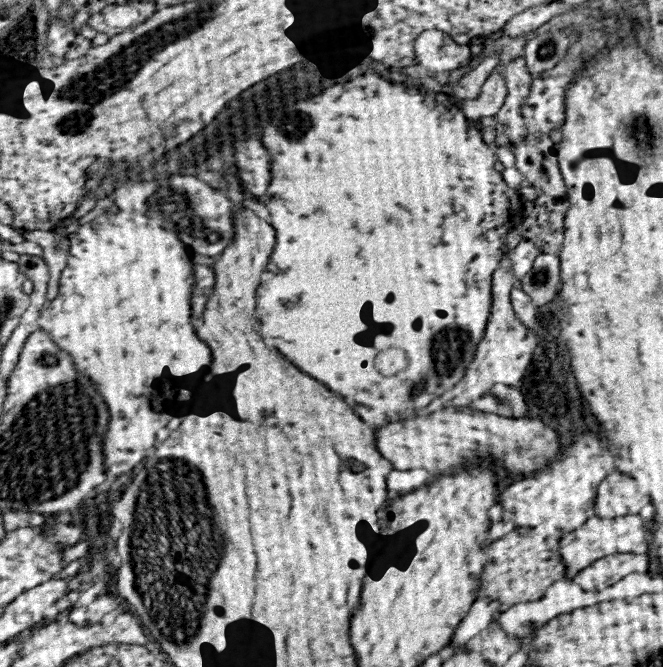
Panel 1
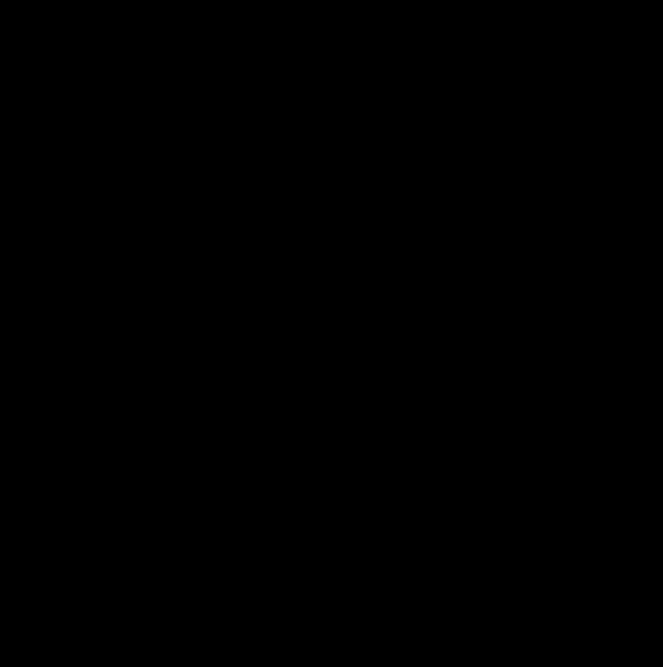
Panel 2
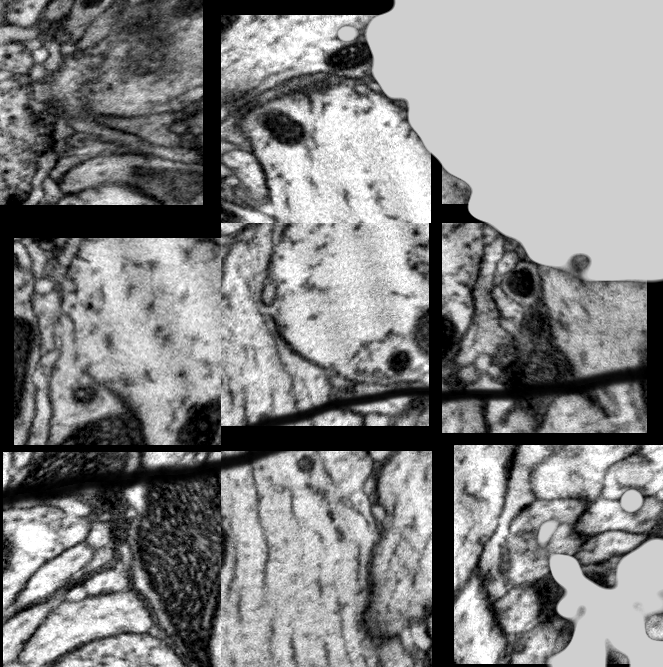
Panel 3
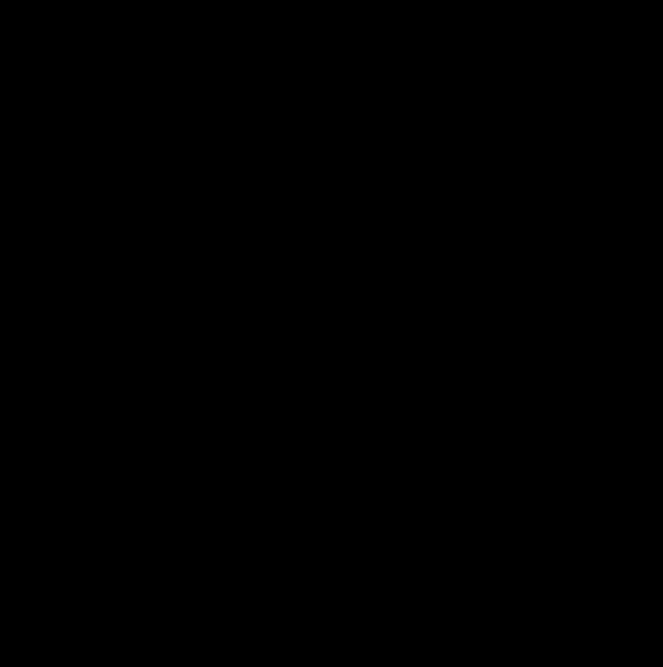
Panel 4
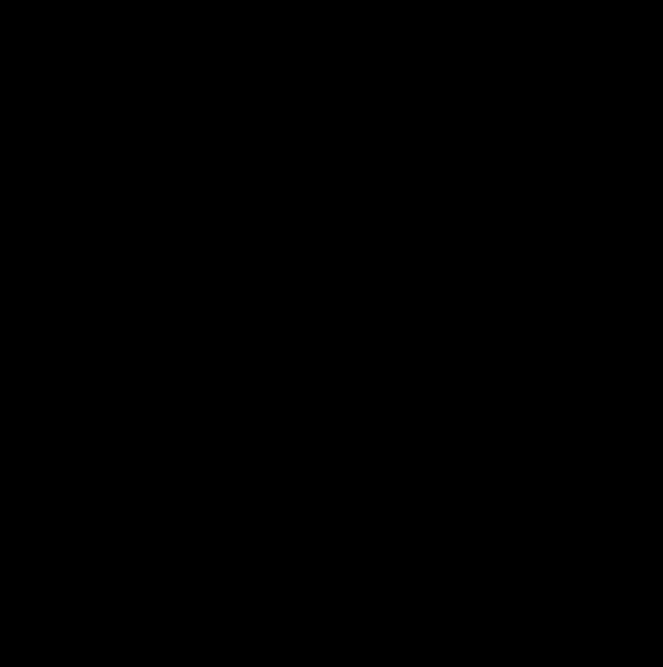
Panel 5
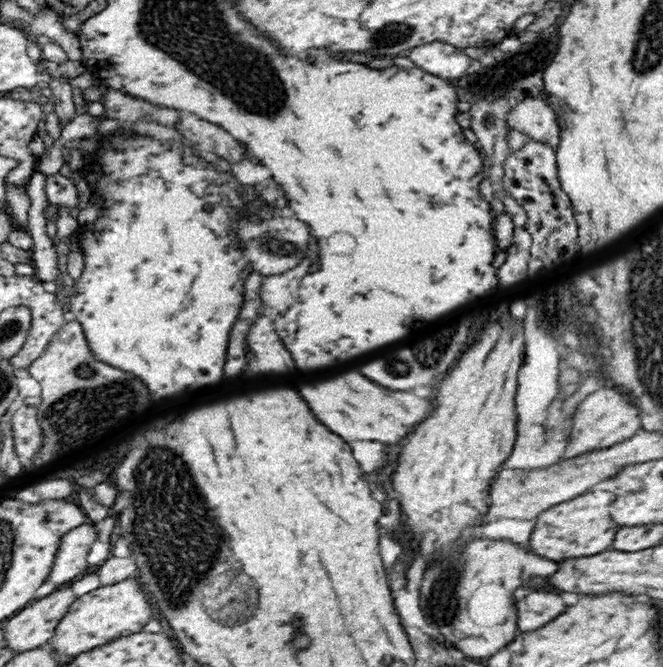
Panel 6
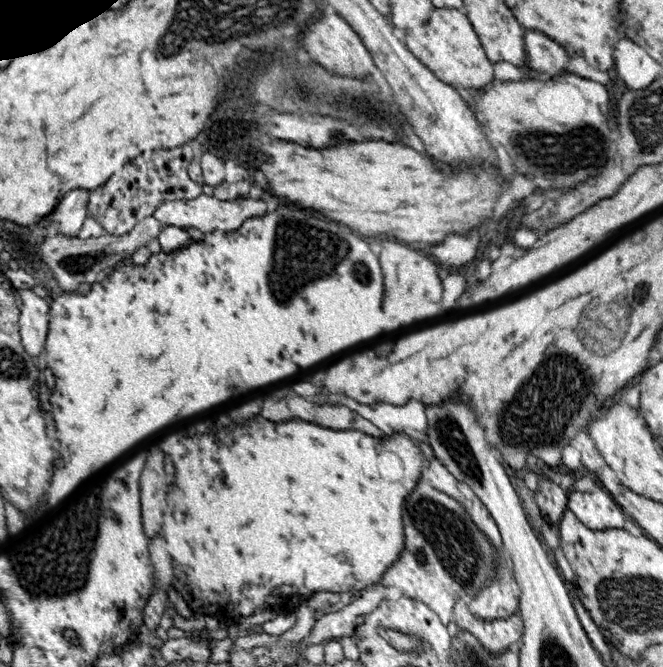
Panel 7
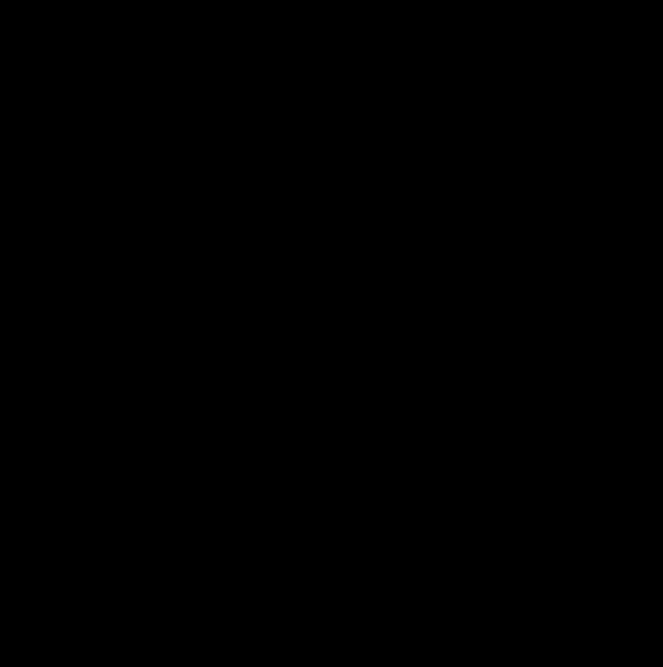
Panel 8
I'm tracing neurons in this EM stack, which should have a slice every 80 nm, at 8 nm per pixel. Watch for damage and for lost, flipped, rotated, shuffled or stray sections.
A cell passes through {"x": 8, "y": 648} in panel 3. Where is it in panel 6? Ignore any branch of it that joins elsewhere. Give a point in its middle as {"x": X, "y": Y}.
{"x": 33, "y": 626}

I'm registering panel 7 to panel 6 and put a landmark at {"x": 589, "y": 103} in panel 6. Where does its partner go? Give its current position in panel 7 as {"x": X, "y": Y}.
{"x": 38, "y": 166}

